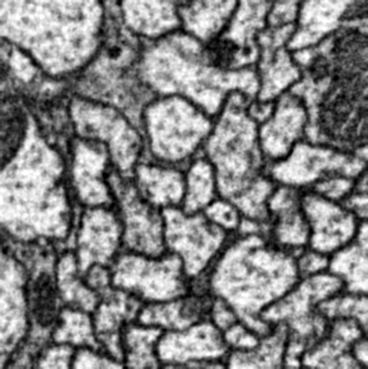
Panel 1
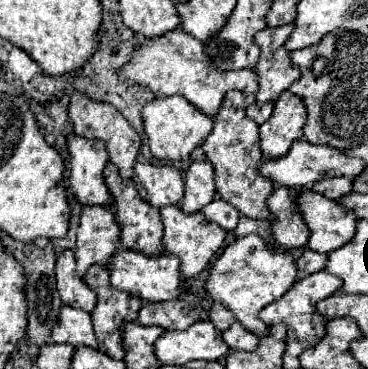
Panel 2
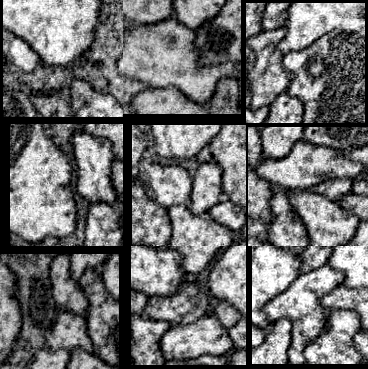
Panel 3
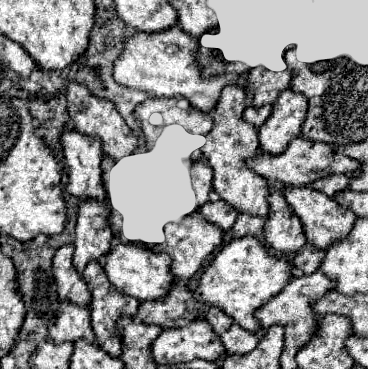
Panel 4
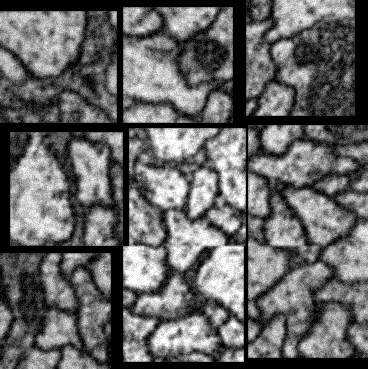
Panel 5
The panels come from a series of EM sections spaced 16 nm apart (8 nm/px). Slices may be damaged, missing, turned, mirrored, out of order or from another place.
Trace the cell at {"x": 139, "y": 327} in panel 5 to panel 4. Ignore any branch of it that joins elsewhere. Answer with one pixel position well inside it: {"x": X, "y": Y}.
{"x": 137, "y": 338}

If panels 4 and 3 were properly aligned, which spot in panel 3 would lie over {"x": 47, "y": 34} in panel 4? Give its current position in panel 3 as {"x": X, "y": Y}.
{"x": 50, "y": 28}

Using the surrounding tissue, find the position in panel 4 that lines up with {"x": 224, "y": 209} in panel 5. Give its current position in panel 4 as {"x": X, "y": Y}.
{"x": 218, "y": 204}

